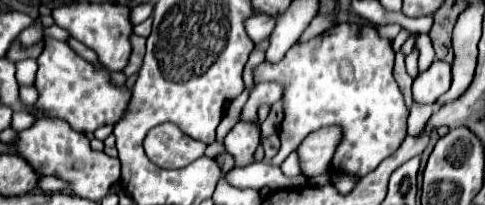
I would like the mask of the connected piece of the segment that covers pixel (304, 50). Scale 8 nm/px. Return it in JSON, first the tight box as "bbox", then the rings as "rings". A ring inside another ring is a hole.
{"bbox":[255,22,409,176],"rings":[[[341,22],[305,44],[295,44],[279,64],[263,62],[261,66],[257,66],[255,68],[257,82],[273,80],[285,84],[283,94],[285,120],[279,132],[281,150],[271,160],[271,166],[281,166],[283,160],[301,144],[301,140],[307,134],[333,124],[341,126],[343,138],[342,145],[335,151],[331,170],[365,176],[375,170],[385,158],[389,158],[403,144],[407,136],[407,118],[409,118],[409,108],[405,108],[405,98],[399,90],[399,84],[393,78],[393,60],[395,54],[391,50],[391,42],[379,38],[371,24]]]}

